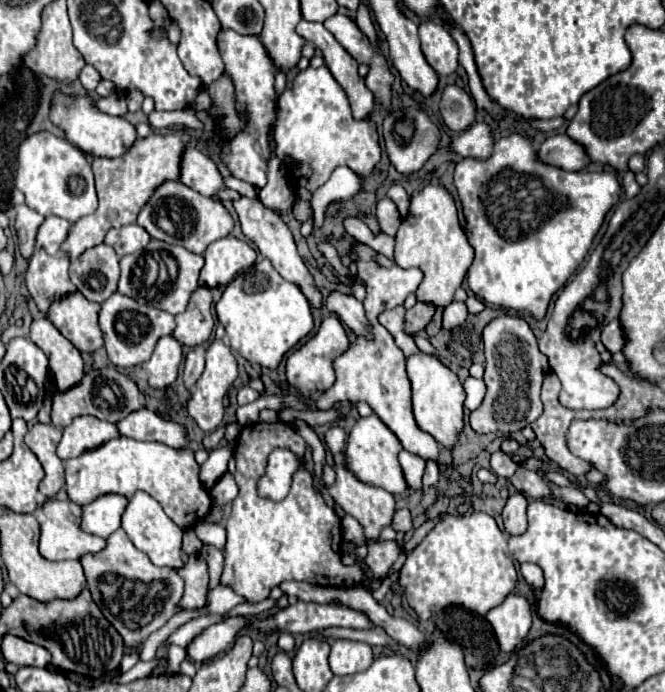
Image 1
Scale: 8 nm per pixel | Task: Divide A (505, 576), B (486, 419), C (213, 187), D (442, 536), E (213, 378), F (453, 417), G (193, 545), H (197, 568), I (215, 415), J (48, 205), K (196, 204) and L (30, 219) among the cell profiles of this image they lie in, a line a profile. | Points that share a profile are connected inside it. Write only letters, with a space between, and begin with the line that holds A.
A D
B
C
E I
F
G
H
J
K
L

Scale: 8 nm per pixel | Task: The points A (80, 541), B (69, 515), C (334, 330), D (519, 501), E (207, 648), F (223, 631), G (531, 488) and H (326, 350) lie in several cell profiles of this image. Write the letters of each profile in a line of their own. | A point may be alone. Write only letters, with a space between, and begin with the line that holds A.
A B
C H
D
E F
G

